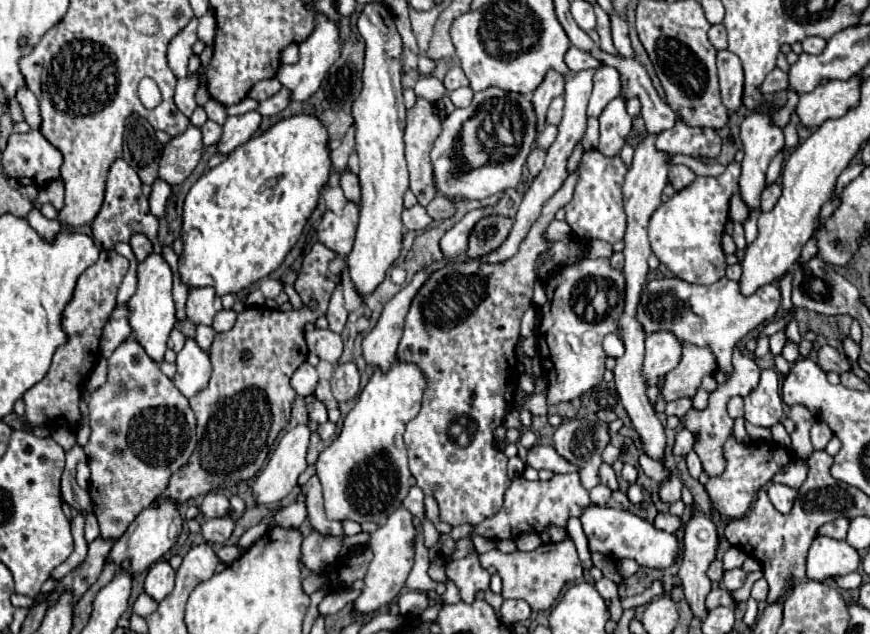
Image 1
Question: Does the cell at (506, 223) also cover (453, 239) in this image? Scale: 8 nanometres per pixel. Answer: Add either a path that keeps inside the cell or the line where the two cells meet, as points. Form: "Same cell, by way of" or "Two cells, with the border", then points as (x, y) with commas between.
Two cells, with the border (466, 251), (468, 249), (468, 238), (471, 234), (471, 231), (473, 230), (473, 227), (475, 227), (475, 225), (483, 217), (486, 217), (490, 212)

